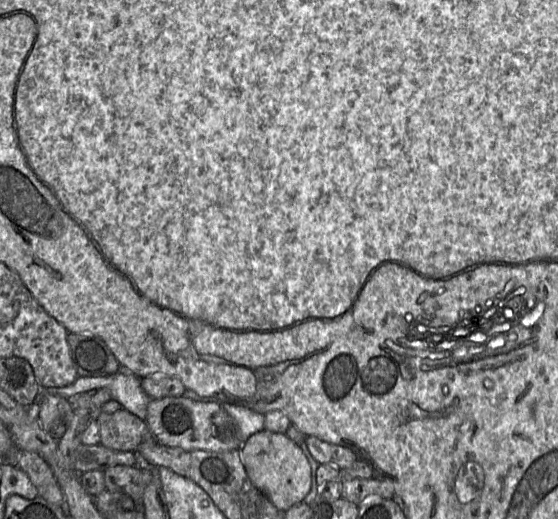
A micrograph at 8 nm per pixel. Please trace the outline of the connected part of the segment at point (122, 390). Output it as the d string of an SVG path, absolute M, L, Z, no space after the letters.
M122 367L117 374L112 376L96 378L78 376L68 386L43 388L43 390L44 393L68 399L93 389L106 388L109 390L111 398L118 401L123 409L145 421L151 398L142 388L141 379L127 368Z

